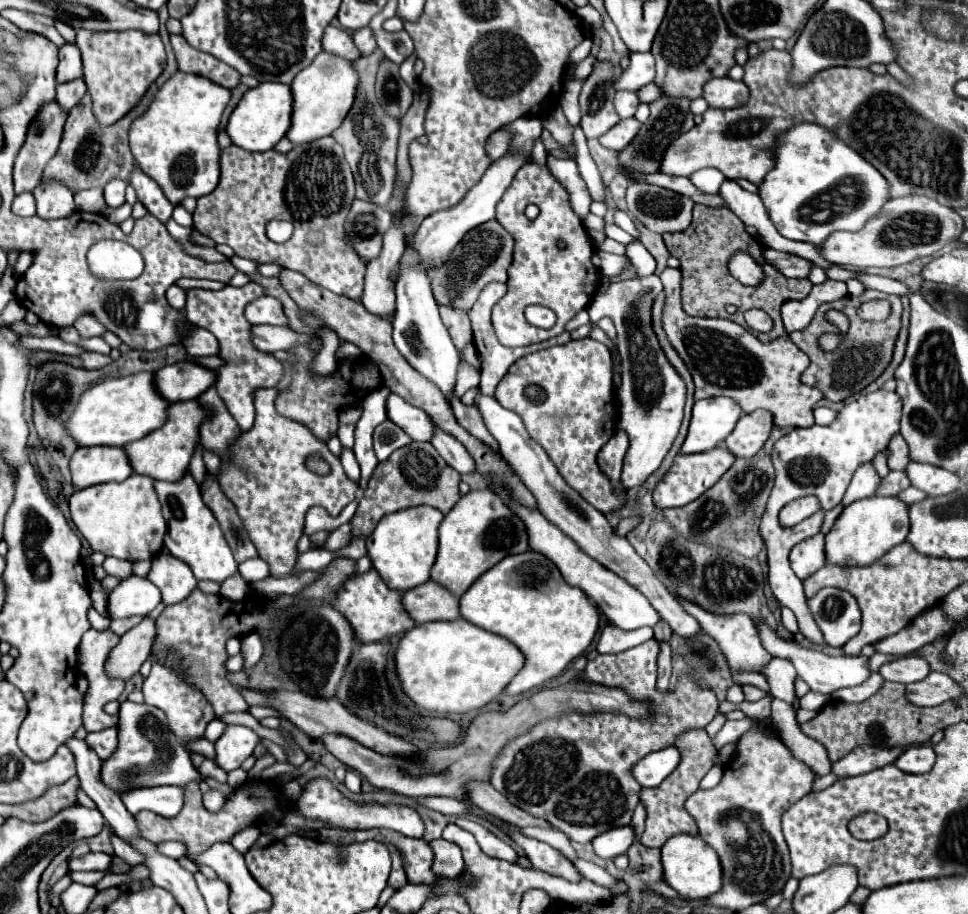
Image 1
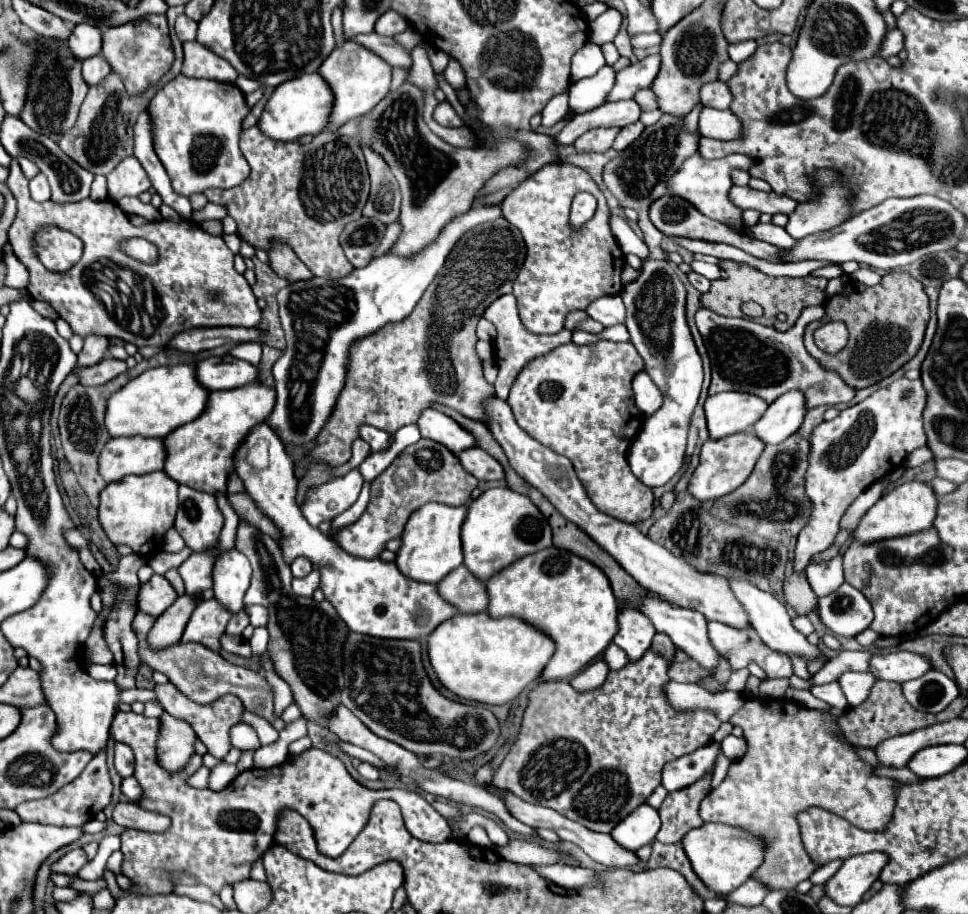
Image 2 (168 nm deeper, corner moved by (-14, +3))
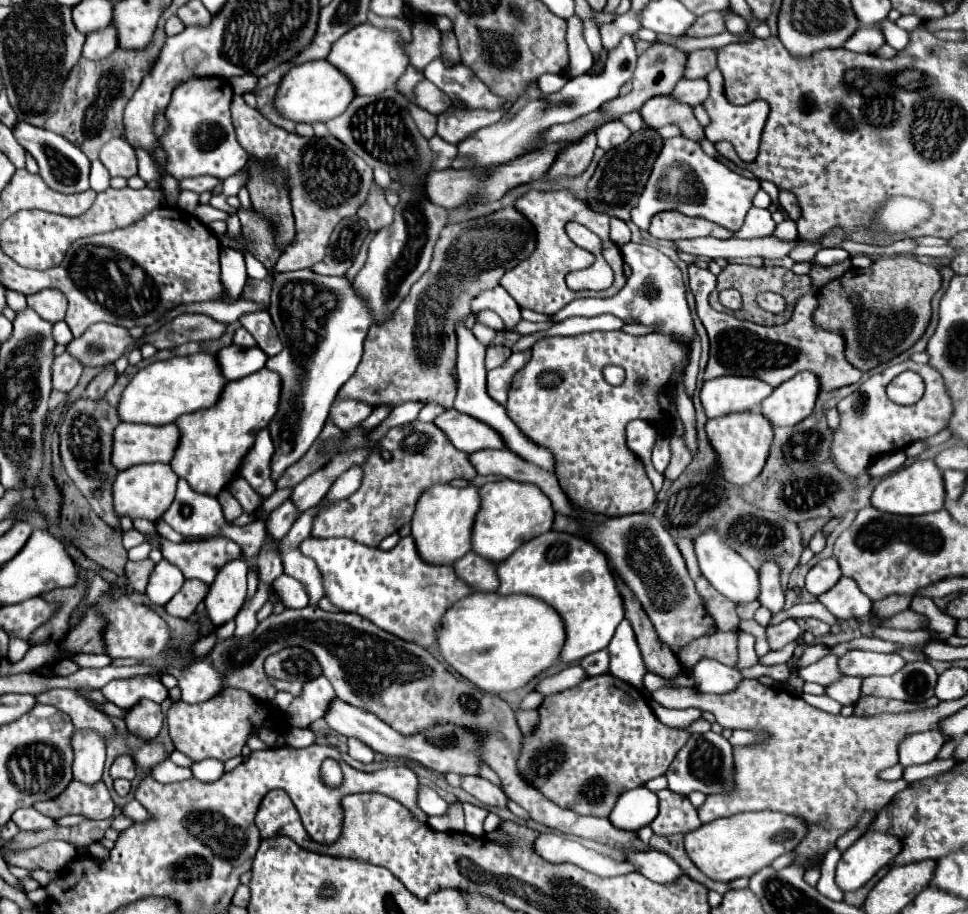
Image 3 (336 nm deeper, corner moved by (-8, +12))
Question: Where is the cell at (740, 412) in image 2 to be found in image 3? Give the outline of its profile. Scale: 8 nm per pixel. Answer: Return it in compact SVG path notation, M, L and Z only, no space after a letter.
M724 375L706 381L700 391L700 399L706 415L712 419L728 413L756 411L772 391L774 389L762 379Z

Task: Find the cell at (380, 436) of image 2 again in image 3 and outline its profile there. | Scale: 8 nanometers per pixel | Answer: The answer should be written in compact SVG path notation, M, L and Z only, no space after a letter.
M336 399L330 407L330 421L344 429L344 427L352 427L362 423L368 415L372 413L372 407L364 401L356 401L356 399Z

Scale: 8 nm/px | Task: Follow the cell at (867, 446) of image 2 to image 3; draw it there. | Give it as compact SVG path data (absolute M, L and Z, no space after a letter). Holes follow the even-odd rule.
M906 359L894 367L888 367L882 373L872 375L852 395L848 395L838 403L838 411L840 411L840 431L834 431L832 459L838 465L838 469L842 469L850 477L856 477L864 473L868 465L874 463L876 457L884 453L894 453L918 439L928 439L940 433L948 425L948 419L952 417L952 401L948 399L944 379L940 379L940 373L934 367L918 365ZM902 371L914 371L926 383L922 399L914 405L898 405L890 401L886 395L886 385Z

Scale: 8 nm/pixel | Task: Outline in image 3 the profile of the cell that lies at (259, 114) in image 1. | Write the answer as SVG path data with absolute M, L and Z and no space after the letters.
M308 61L302 65L292 67L278 89L276 95L276 109L286 117L296 123L316 123L322 121L326 123L328 119L334 119L336 115L344 113L348 103L356 97L352 83L346 79L342 71L332 67L328 61Z

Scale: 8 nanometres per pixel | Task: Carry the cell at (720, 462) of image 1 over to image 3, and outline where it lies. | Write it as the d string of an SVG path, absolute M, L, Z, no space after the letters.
M746 411L746 413L708 419L706 433L712 447L718 453L720 475L724 475L728 483L746 485L752 479L756 479L756 475L760 475L768 459L768 451L772 447L772 439L774 439L774 427L772 423L768 423L768 419L762 413Z

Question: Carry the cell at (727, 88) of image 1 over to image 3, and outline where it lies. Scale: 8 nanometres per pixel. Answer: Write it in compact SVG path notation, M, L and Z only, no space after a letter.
M680 79L680 83L672 91L672 99L690 107L704 103L708 97L708 81L706 79Z

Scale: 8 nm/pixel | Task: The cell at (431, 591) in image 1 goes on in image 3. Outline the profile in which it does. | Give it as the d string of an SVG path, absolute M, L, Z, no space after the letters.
M474 551L466 553L454 563L454 569L460 579L470 583L476 591L496 591L500 581L496 575L496 565Z

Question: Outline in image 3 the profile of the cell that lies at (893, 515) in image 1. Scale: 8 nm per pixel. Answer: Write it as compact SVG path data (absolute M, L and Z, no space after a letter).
M924 459L924 461L914 461L908 467L880 479L872 495L872 505L880 511L896 515L924 515L940 511L944 507L944 497L946 489L944 489L942 469L934 463L934 459Z

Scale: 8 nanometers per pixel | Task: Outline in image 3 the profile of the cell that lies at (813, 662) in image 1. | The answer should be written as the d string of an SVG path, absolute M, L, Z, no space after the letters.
M716 529L702 531L692 543L694 543L694 553L696 553L698 567L700 567L702 575L722 595L726 595L730 601L734 601L738 605L758 599L758 573L748 565L748 561L740 553L732 551L732 547L728 547L728 543L724 543L724 539L718 535Z

